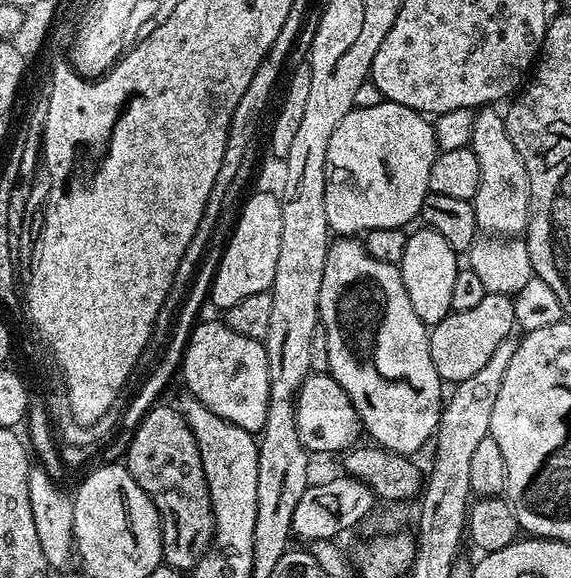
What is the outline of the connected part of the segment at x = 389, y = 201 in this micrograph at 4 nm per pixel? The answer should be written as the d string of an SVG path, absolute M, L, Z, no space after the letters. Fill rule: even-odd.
M385 101L372 108L354 108L336 125L336 133L328 141L324 213L331 232L338 237L358 237L372 229L402 229L405 223L417 220L424 197L431 194L428 173L432 173L432 161L438 152L433 122L422 112Z

